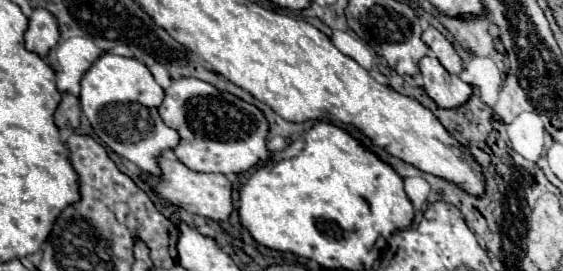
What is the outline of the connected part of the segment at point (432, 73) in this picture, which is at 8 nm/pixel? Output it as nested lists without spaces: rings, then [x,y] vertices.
[[[432,53],[420,61],[420,75],[424,79],[426,93],[442,109],[462,107],[472,95],[472,87],[464,83],[458,75],[448,73]]]

